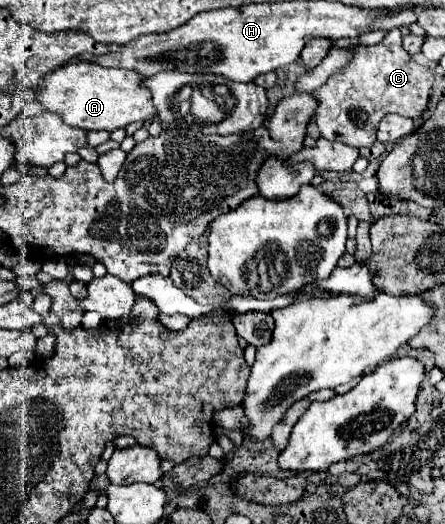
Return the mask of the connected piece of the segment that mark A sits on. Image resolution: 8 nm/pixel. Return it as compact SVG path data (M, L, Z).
M71 61L59 71L53 71L43 81L43 91L39 101L51 113L63 117L67 125L99 131L113 131L117 127L127 127L133 121L147 121L155 117L155 107L151 107L151 93L143 85L143 75L127 69L107 69L91 61Z

